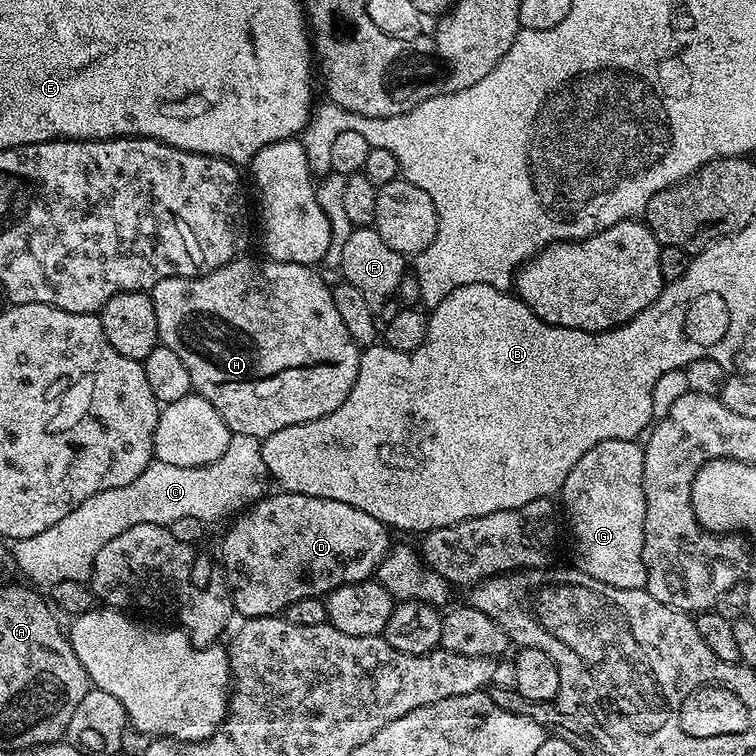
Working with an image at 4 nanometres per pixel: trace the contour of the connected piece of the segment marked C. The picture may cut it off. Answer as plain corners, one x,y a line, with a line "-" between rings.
232,434
227,437
223,454
218,456
213,464
170,466
170,462
153,459
152,463
146,466
146,470
142,470
142,474
134,478
134,482
126,482
126,486
118,486
114,490
102,490
94,494
94,498
86,498
82,506
70,510
70,514
66,514
62,522
54,522
50,530
42,530
42,534
34,534
34,538
15,541
14,564
16,560
17,566
29,576
27,579
36,586
41,586
40,584
51,586
60,580
83,581
92,571
92,563
98,550
102,550
102,546
106,546
110,538
118,538
122,530
130,530
130,526
139,524
170,526
178,522
178,518
198,518
211,522
219,516
226,515
231,508
239,509
241,507
239,504
243,500
248,500
247,502
259,500
269,491
268,484
270,485
270,477
266,462
262,458
261,441
255,436

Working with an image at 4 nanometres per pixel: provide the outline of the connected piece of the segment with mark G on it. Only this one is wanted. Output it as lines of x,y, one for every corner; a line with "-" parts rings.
608,439
592,447
567,476
560,500
570,524
575,567
619,589
644,588
647,576
643,557
646,514
643,447
637,441
624,439

